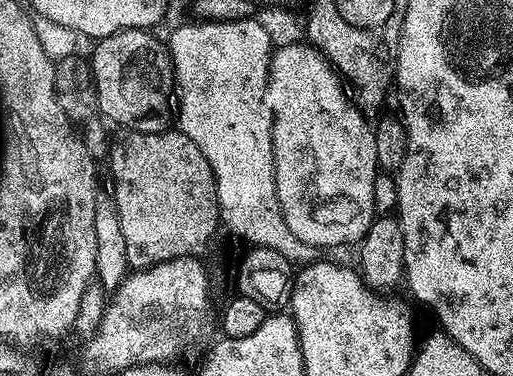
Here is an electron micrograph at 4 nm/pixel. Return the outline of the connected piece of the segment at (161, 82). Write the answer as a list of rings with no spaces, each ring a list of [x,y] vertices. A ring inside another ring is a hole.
[[[132,28],[131,30],[123,30],[122,32],[116,32],[110,36],[100,37],[96,41],[97,44],[93,48],[93,58],[91,57],[92,78],[93,78],[93,90],[97,96],[97,108],[102,117],[106,121],[111,122],[114,120],[117,124],[129,124],[125,126],[131,126],[132,131],[135,132],[164,132],[170,127],[171,121],[175,116],[175,81],[173,79],[173,71],[171,61],[169,59],[167,48],[164,43],[161,44],[157,40],[153,40],[154,33],[144,28]]]

